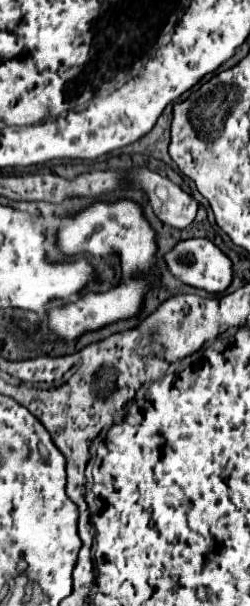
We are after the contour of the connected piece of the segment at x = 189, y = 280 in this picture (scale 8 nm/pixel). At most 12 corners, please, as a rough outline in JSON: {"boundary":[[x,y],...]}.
{"boundary":[[208,238],[164,254],[174,278],[210,294],[232,282],[232,262]]}

